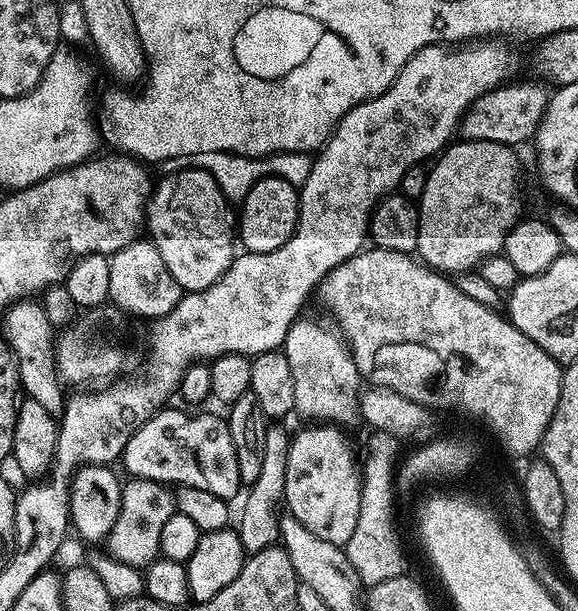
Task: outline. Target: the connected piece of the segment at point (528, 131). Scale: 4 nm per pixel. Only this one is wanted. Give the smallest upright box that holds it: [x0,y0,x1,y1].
[458,83,548,147]

